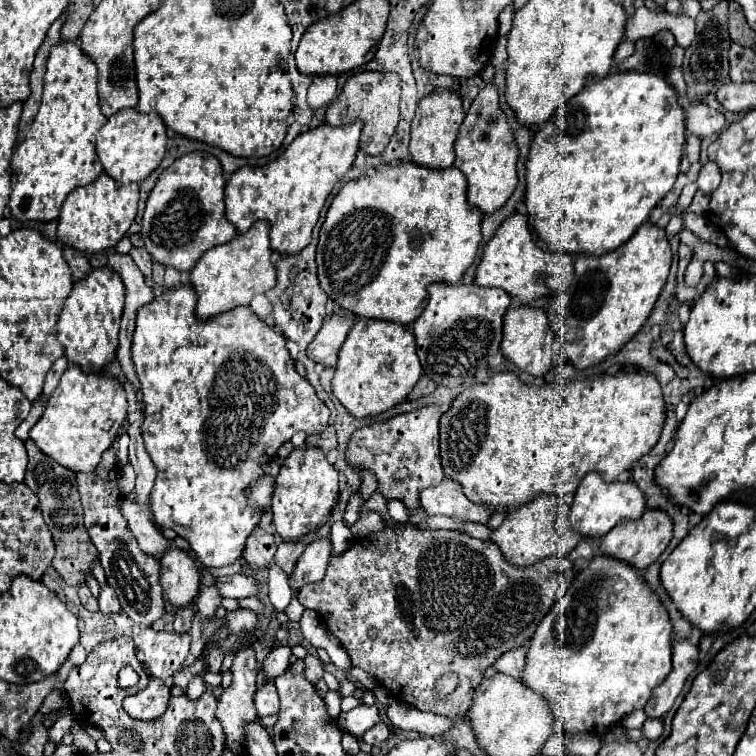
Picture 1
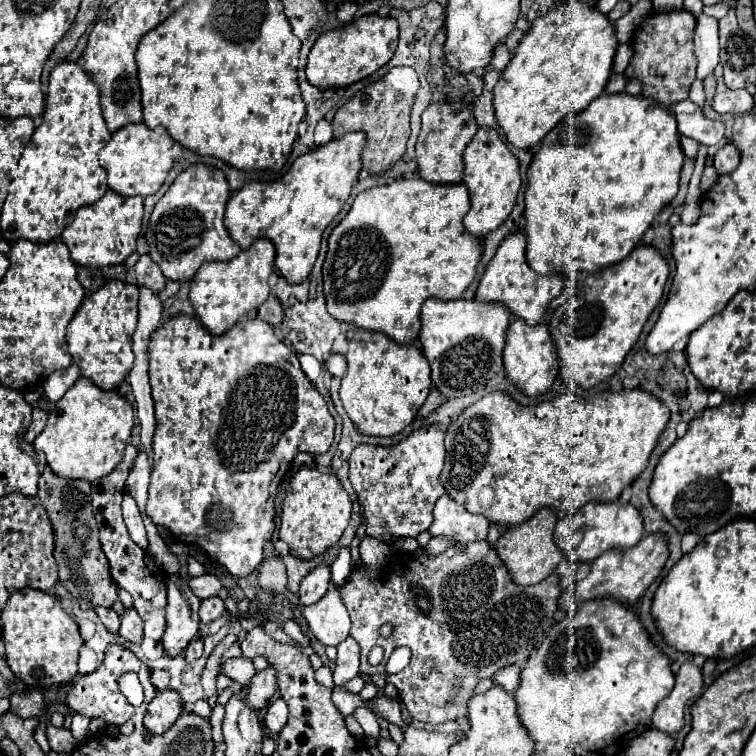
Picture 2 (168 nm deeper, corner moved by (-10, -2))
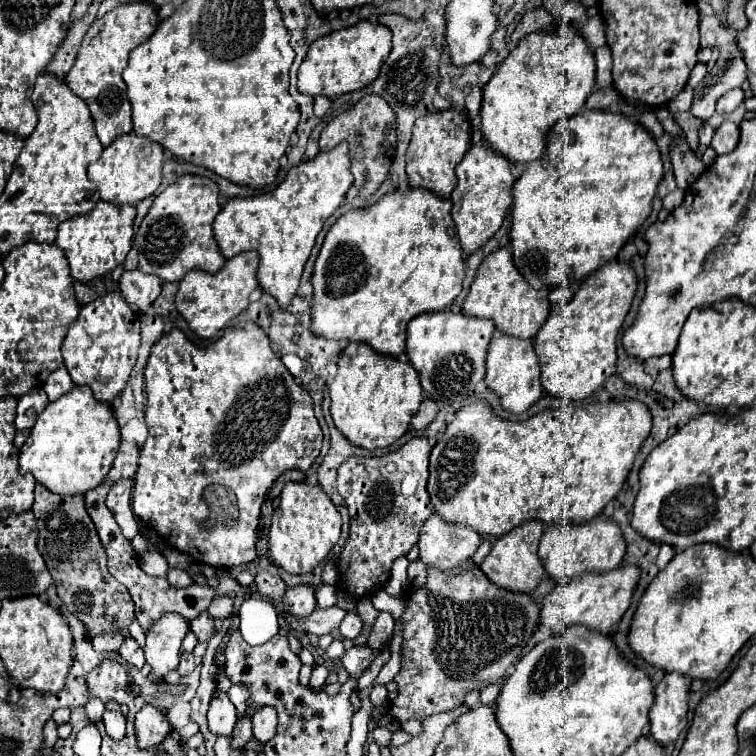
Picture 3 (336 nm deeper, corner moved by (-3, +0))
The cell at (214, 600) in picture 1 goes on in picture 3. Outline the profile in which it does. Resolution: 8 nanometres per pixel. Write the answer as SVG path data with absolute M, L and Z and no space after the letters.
M207 610L205 614L201 614L201 618L193 618L193 622L189 622L189 628L195 632L195 636L197 636L199 642L207 640L207 638L213 634L213 630L215 630L213 620L215 620L215 618L213 618L213 616L209 614L209 610Z

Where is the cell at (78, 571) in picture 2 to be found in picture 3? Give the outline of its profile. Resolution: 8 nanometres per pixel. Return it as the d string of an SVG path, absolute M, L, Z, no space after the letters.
M35 486L33 514L39 530L39 552L57 586L57 594L73 616L77 616L89 630L89 636L99 632L119 632L135 618L133 600L127 588L117 582L105 564L105 550L99 542L95 526L85 510L83 496L53 494L45 486Z

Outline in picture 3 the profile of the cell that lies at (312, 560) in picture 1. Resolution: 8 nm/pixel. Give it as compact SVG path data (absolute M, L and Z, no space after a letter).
M299 584L295 588L287 588L285 596L283 596L283 604L285 604L285 612L295 614L295 616L309 616L315 606L315 588L309 584Z

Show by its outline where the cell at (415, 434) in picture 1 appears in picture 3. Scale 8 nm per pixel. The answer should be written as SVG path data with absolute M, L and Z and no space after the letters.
M417 436L385 456L351 456L339 466L337 490L351 516L349 544L343 546L339 560L339 582L355 598L371 598L381 590L389 578L393 560L405 556L419 540L419 530L433 512L427 494L429 454L429 438Z

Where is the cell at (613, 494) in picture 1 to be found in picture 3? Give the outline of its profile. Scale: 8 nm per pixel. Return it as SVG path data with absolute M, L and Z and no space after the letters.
M595 516L591 522L585 524L557 524L545 528L541 542L539 542L539 558L545 564L547 574L556 583L567 583L573 576L583 572L607 572L621 564L625 556L625 538L621 538L621 530L613 526L611 518Z

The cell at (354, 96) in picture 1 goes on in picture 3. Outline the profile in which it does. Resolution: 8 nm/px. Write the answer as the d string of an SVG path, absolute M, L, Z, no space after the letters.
M365 94L353 108L339 114L323 128L319 138L319 148L325 152L345 140L349 144L351 172L355 176L355 186L361 196L371 196L389 176L389 166L397 142L395 128L397 128L397 116L393 114L393 108L385 102L385 98L379 98L379 94Z

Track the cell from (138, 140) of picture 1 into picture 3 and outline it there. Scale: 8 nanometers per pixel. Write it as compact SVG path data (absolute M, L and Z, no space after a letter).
M129 132L121 138L115 138L107 148L103 148L101 158L89 164L87 174L97 184L101 200L135 206L139 200L151 196L159 188L161 166L163 166L163 146L159 146L151 138Z

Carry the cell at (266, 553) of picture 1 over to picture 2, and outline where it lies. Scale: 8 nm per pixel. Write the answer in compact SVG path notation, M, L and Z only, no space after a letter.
M272 556L268 560L262 562L262 566L258 568L258 582L260 588L274 592L274 594L282 594L286 596L288 592L288 582L286 582L286 568L284 562L278 556Z

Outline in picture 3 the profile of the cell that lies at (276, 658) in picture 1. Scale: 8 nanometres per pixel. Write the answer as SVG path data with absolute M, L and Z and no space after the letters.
M245 712L241 718L237 718L235 730L233 730L233 746L243 748L251 736L253 736L251 734L251 716L249 716L249 712Z

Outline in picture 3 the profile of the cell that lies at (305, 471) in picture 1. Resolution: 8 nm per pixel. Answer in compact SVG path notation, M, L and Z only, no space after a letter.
M289 482L281 490L279 510L273 512L273 524L269 528L269 556L271 560L291 574L303 574L313 570L327 558L329 550L337 544L341 534L341 514L321 486L307 482Z

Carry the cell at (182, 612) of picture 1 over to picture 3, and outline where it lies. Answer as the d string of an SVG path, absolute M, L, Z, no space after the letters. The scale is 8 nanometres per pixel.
M183 652L183 654L181 654L179 668L177 668L177 670L179 670L179 674L181 674L181 676L185 676L185 674L189 674L193 668L195 668L195 656L193 656L191 652Z

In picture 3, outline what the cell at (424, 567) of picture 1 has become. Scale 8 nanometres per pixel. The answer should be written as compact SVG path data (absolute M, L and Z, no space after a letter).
M477 564L467 570L437 570L431 566L427 568L425 586L409 588L403 594L403 600L405 612L401 616L401 670L393 678L399 694L389 708L389 714L397 722L423 720L431 714L455 710L463 704L471 690L481 690L483 686L501 680L517 662L539 626L539 606L533 594L497 588L487 580Z

